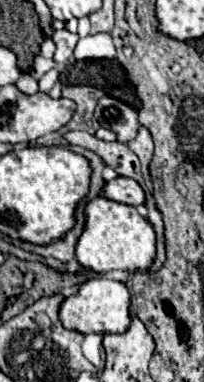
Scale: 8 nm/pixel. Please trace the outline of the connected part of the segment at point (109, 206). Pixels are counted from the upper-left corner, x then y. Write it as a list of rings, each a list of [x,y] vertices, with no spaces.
[[[96,197],[88,201],[84,215],[84,231],[76,243],[76,261],[82,267],[100,275],[108,271],[136,271],[150,267],[156,255],[156,235],[152,225],[138,213],[136,207]]]

